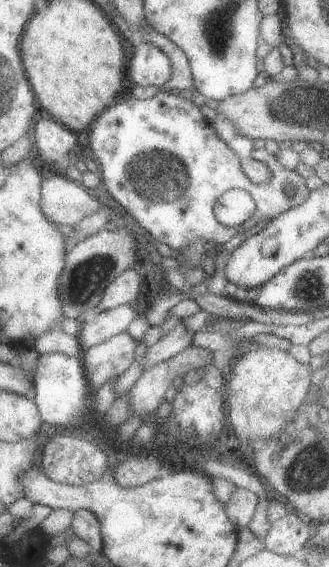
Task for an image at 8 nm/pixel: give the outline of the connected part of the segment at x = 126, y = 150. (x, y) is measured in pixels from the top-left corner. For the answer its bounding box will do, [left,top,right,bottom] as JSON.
[87,92,310,250]

